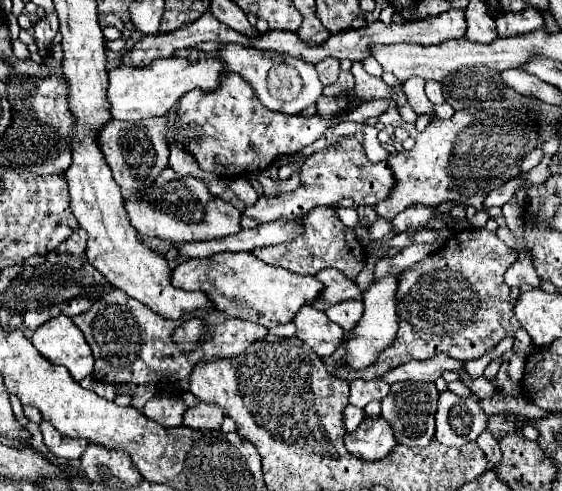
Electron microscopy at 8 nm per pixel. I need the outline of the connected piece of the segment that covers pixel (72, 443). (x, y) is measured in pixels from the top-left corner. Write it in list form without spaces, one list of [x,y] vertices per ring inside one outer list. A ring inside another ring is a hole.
[[[40,422],[40,430],[44,434],[44,444],[52,450],[54,456],[64,458],[64,460],[74,460],[80,458],[90,442],[78,440],[78,438],[68,438],[62,436],[50,422]]]

